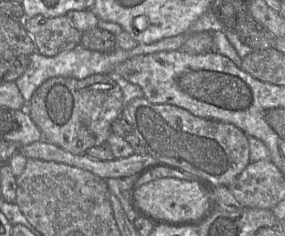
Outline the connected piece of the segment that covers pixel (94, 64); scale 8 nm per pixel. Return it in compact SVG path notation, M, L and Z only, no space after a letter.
M81 44L72 50L63 51L52 57L44 56L35 51L29 56L29 66L25 72L16 79L16 84L24 100L28 103L36 89L50 78L69 77L80 80L93 74L109 74L113 72L117 65L128 60L128 57L131 56L133 56L133 49L122 50L116 48L111 53L102 53L86 49Z

